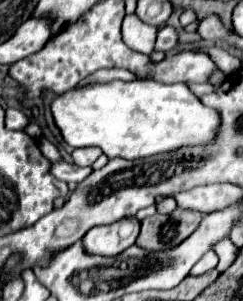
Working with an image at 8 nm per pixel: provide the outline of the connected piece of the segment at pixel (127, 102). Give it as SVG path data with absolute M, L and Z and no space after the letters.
M154 79L146 81L108 81L108 83L90 83L84 87L70 89L58 95L52 103L52 117L56 127L62 131L64 141L70 147L100 147L106 157L124 157L124 159L140 159L158 153L166 153L172 149L180 149L180 145L198 145L208 143L220 125L220 115L206 105L200 105L200 99L184 85L184 83L160 83Z

